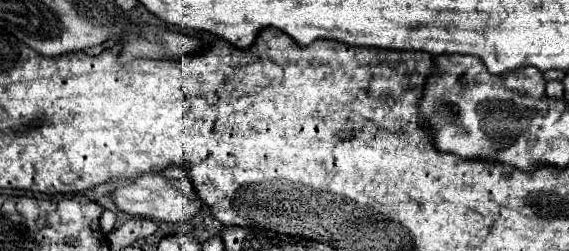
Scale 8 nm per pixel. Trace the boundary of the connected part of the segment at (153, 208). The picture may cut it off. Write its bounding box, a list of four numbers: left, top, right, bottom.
[109,174,201,222]

